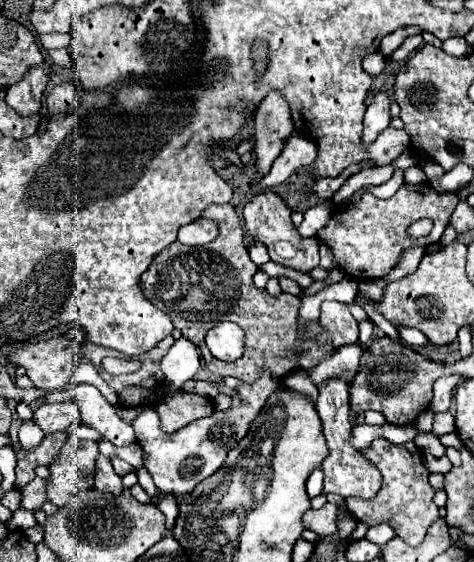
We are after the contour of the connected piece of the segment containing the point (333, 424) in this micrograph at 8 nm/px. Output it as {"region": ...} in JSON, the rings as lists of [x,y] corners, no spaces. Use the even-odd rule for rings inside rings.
{"region":[[[329,380],[327,384],[319,386],[319,400],[315,404],[319,418],[323,422],[323,434],[327,440],[329,454],[323,462],[325,472],[325,488],[323,494],[341,494],[345,498],[357,496],[357,498],[373,498],[381,488],[381,472],[371,464],[371,460],[361,454],[357,448],[351,446],[351,420],[349,420],[349,388],[341,380]]]}

